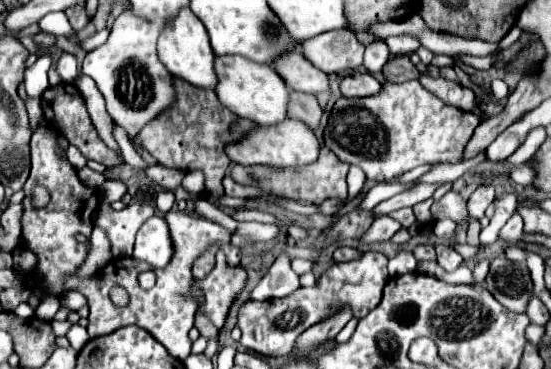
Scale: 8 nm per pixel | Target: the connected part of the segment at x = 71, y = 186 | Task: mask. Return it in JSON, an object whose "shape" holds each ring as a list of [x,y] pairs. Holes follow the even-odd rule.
{"shape":[[[39,127],[33,137],[31,137],[31,175],[25,183],[25,213],[23,213],[23,241],[25,247],[37,253],[37,275],[51,283],[55,291],[61,291],[61,279],[65,275],[71,275],[87,257],[89,251],[89,241],[87,243],[77,243],[75,235],[91,235],[93,229],[93,215],[99,207],[99,193],[95,189],[89,189],[81,183],[77,177],[77,171],[69,165],[69,161],[61,161],[55,155],[57,147],[57,135],[51,135],[47,127]],[[35,185],[41,185],[49,191],[51,201],[43,207],[37,209],[31,199],[31,191]]]}

